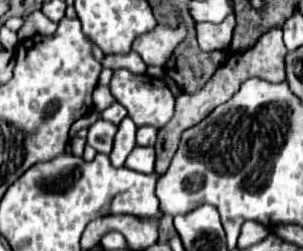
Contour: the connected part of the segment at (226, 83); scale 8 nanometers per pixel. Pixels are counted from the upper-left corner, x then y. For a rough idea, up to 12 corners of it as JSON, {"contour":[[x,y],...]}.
{"contour":[[283,32],[229,54],[195,94],[175,98],[157,134],[155,172],[165,174],[179,134],[227,102],[247,78],[285,80]]}

